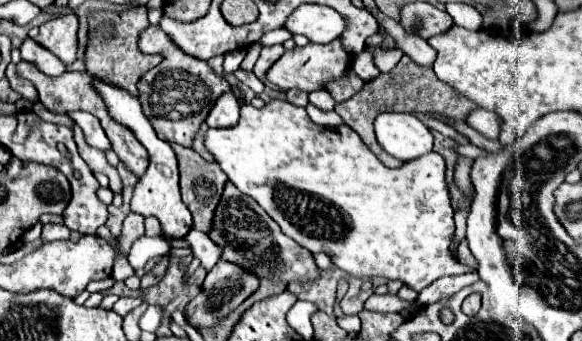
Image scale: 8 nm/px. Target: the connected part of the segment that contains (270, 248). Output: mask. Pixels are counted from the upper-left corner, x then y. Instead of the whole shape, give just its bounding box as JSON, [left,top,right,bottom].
[208,183,320,283]

